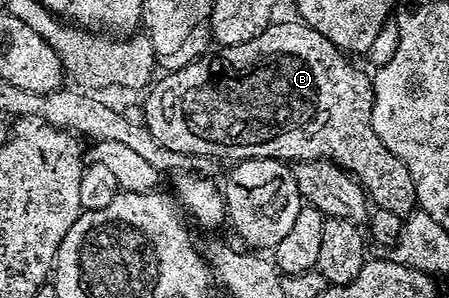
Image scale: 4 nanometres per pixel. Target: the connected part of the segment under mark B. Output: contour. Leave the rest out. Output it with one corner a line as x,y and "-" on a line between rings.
299,19
279,21
268,25
254,39
223,46
216,58
203,55
180,70
165,72
164,78
147,90
148,98
142,101
144,125
150,135
175,153
213,159
229,157
232,163
250,157
272,157
285,163
330,160
359,181
375,208
394,211
402,219
407,217
417,208
414,179
410,179
406,163
374,131
372,77
351,65
342,50
330,43
326,35
314,31
314,27

